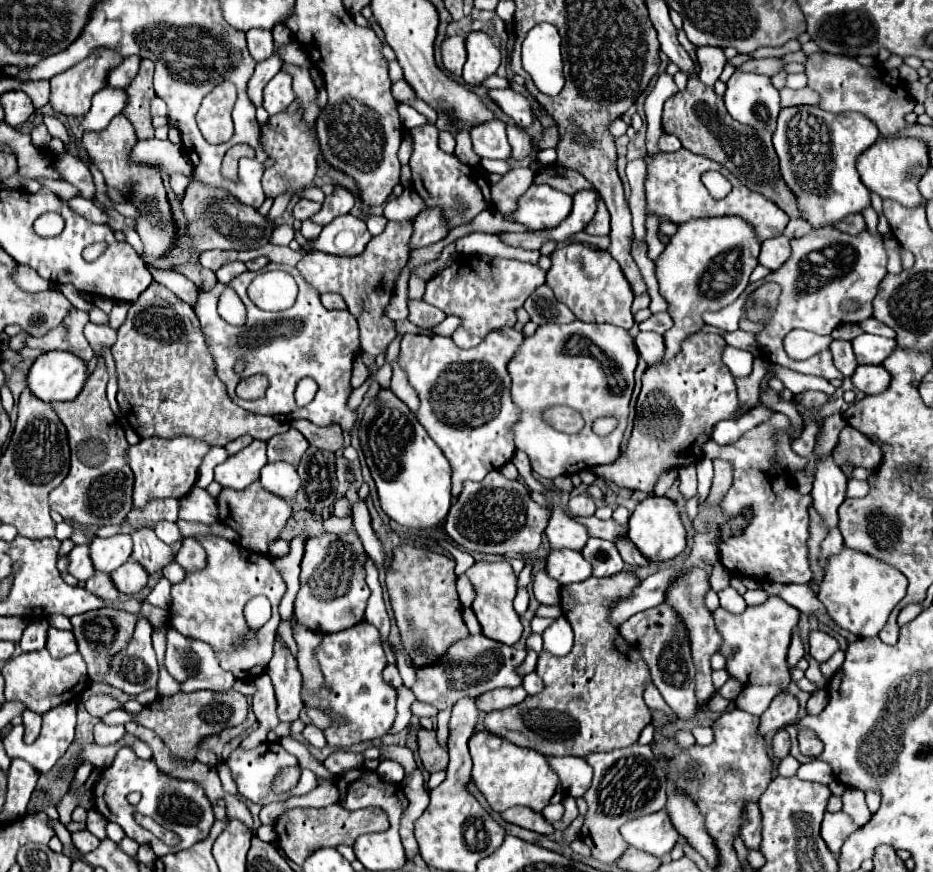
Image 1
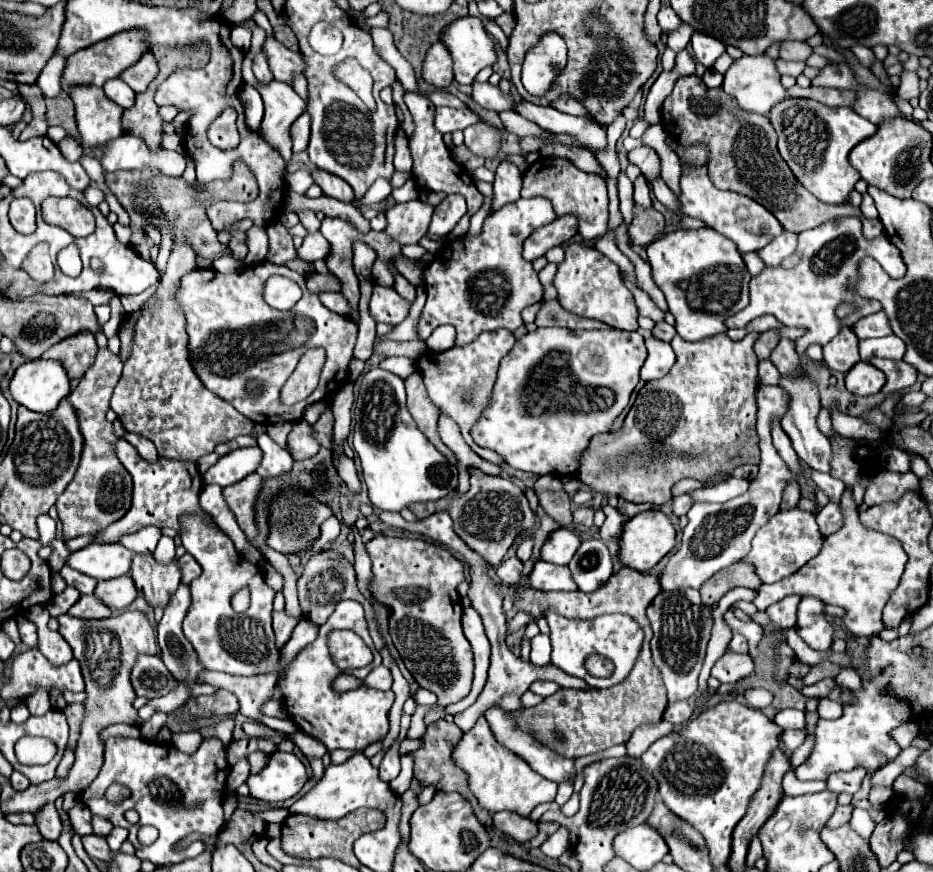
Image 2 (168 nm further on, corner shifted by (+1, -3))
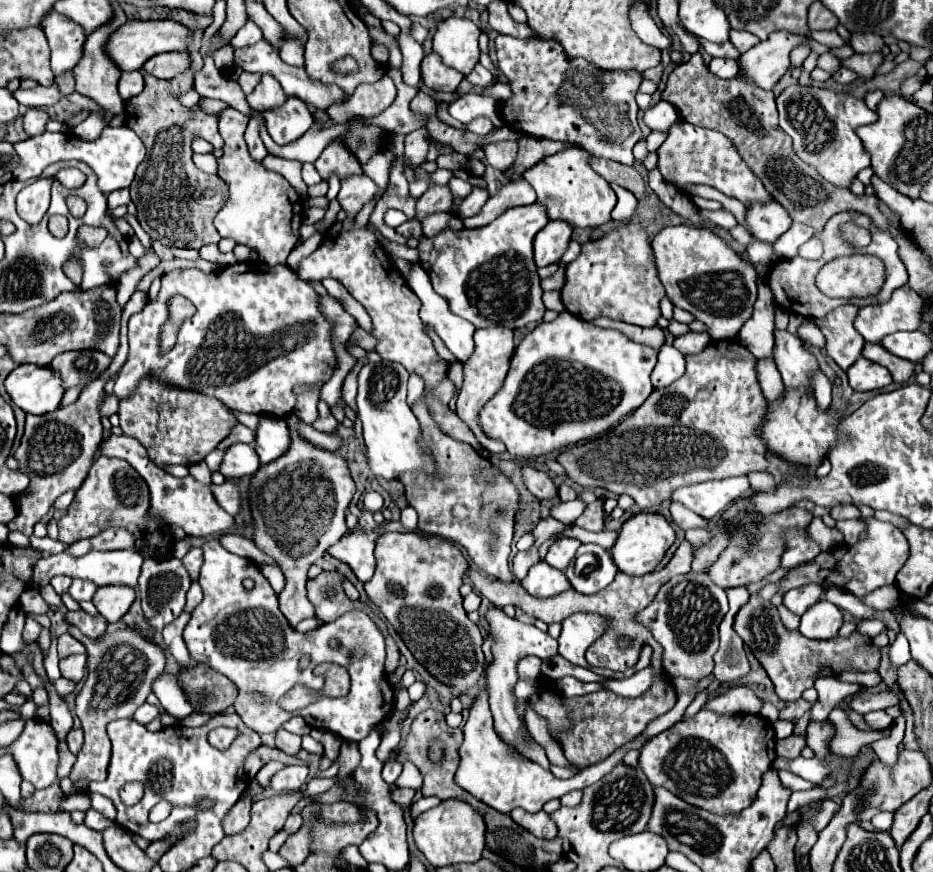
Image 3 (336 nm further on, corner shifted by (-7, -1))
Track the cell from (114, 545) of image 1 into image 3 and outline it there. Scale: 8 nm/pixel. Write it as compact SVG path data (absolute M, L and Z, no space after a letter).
M91 550L87 556L71 556L67 552L49 556L49 558L41 558L37 562L37 568L33 568L33 588L41 588L45 584L49 584L49 580L57 574L65 574L71 578L89 578L93 580L97 586L107 586L107 584L127 584L127 586L137 586L137 578L139 578L139 568L143 564L143 556L137 550L109 550L109 552L99 552L99 550Z

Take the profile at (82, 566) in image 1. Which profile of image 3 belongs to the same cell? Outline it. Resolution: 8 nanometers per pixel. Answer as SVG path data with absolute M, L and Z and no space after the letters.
M73 578L73 584L69 588L69 594L81 602L81 600L91 600L93 594L95 594L97 586L91 582L91 580L81 580L81 578Z

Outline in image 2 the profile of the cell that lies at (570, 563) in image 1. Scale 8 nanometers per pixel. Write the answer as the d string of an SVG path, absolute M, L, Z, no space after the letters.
M543 560L535 562L527 584L535 590L577 590L567 566L553 566Z

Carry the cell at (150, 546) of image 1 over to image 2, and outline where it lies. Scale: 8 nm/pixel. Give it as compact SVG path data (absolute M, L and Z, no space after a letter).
M135 554L131 578L149 606L165 608L173 590L177 590L181 582L181 572L177 568L177 560L159 564L151 554Z

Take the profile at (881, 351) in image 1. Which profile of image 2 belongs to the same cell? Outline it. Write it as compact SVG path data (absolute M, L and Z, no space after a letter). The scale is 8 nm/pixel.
M895 334L883 336L883 338L867 338L859 342L861 350L861 360L869 362L869 358L891 358L891 360L901 360L905 354L905 342L897 338Z

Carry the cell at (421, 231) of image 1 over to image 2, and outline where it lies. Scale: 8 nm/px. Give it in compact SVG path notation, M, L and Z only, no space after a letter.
M449 194L449 196L435 208L435 214L433 214L429 232L431 232L431 234L437 234L437 236L447 236L447 234L457 226L457 222L461 220L461 216L463 216L465 212L467 212L465 198L463 198L461 194Z

